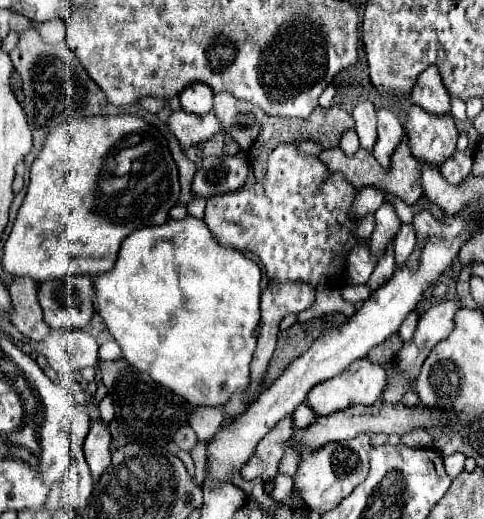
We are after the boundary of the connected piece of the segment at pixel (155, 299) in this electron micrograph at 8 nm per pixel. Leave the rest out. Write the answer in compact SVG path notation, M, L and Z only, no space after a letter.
M186 216L182 220L166 220L160 226L146 226L146 228L134 230L120 244L116 266L112 270L104 272L104 274L94 276L92 280L94 280L94 296L96 296L94 310L102 316L106 328L110 330L110 334L118 342L118 346L122 348L124 358L134 368L138 368L140 372L148 372L154 382L170 388L172 392L186 398L194 406L224 406L230 400L232 392L242 390L242 388L248 386L248 382L250 382L248 366L250 366L250 360L252 360L254 350L256 350L254 330L260 324L260 268L258 268L258 264L254 260L246 258L240 250L220 246L202 220L198 220L194 216Z

